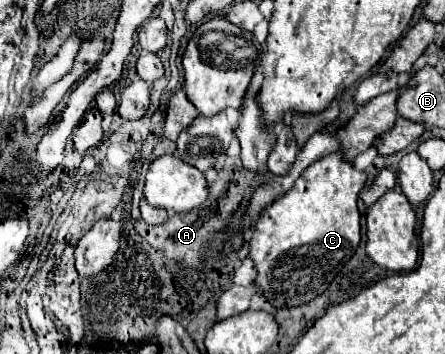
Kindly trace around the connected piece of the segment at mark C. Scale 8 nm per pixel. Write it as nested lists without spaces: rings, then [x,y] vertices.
[[[339,150],[313,162],[313,166],[309,166],[305,174],[301,174],[301,178],[283,198],[277,198],[263,210],[261,220],[257,222],[249,240],[249,258],[253,258],[259,274],[255,284],[261,286],[261,292],[273,306],[299,306],[313,300],[315,296],[325,292],[335,274],[355,254],[361,230],[357,196],[365,186],[365,180],[367,174],[363,170],[357,170],[353,162],[345,160],[345,154]]]

